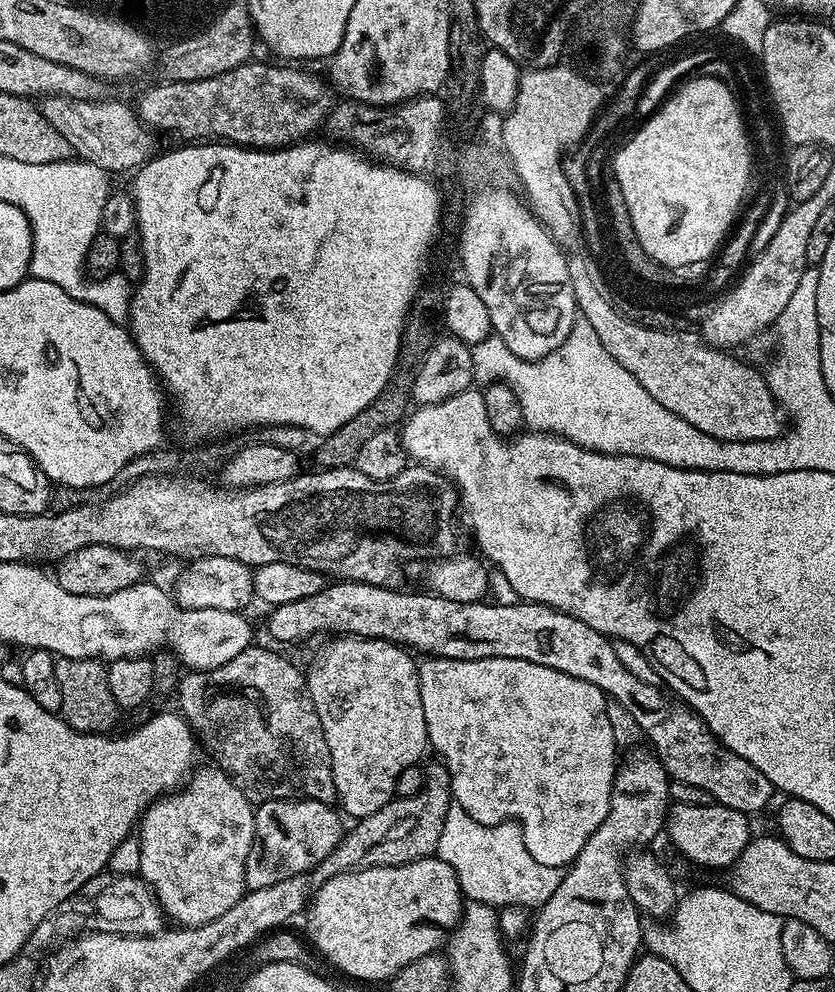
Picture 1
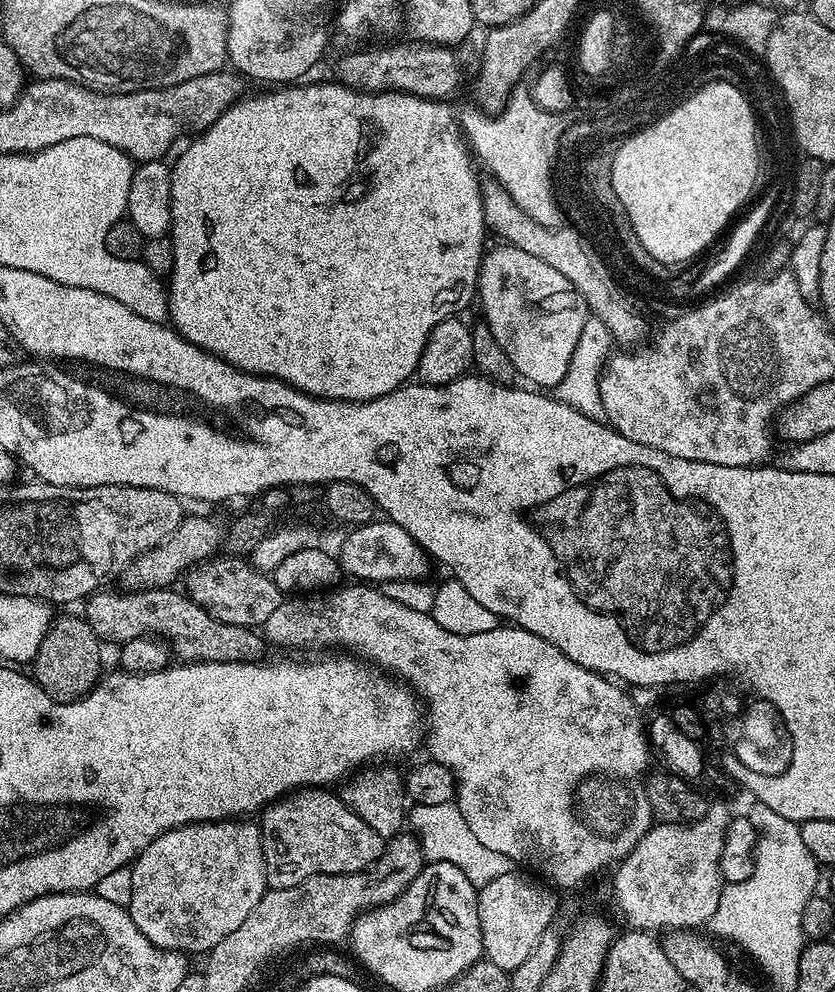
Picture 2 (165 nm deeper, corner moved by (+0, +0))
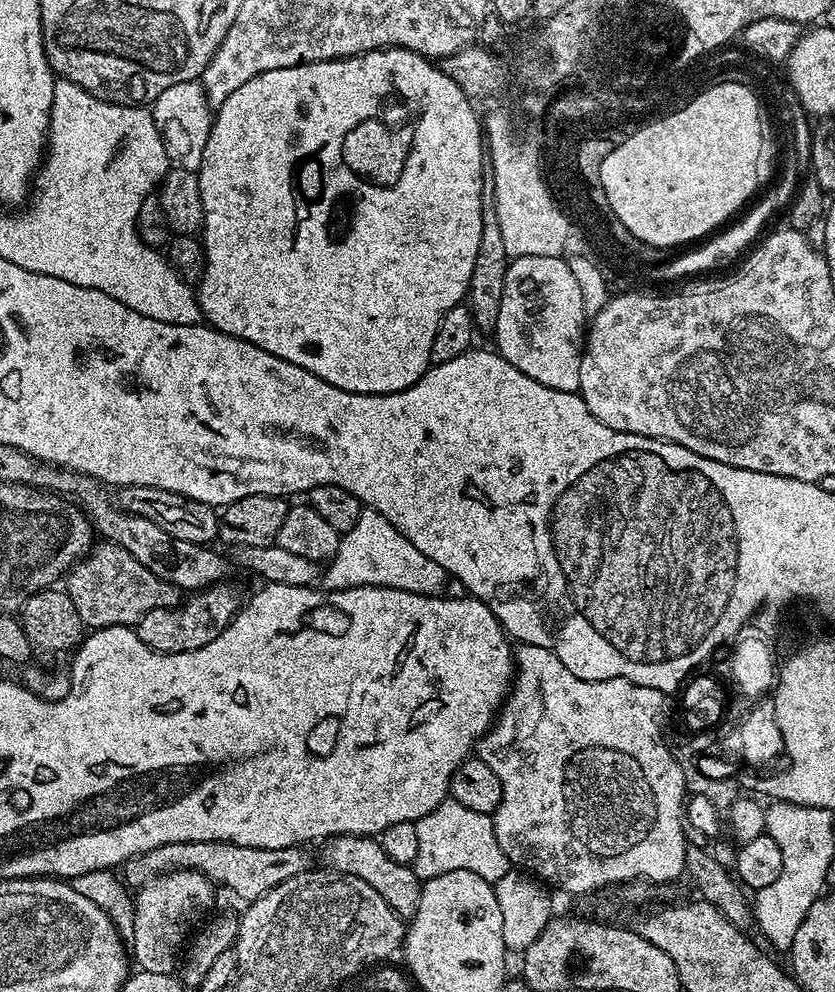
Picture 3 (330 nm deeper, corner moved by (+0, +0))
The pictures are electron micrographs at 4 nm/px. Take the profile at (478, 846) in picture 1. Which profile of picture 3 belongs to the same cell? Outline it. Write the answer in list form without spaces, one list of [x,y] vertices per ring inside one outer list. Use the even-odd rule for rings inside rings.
[[[449,798],[417,820],[415,825],[418,830],[418,858],[414,858],[411,867],[421,882],[450,870],[470,870],[470,874],[478,874],[478,878],[495,882],[510,871],[506,854],[502,854],[502,846],[498,846],[489,814],[466,810],[466,806]]]

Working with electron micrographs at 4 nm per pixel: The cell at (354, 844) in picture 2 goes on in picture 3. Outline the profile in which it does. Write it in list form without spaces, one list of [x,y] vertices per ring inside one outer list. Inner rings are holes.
[[[333,836],[323,841],[322,848],[325,869],[362,878],[362,882],[374,886],[374,890],[378,890],[378,894],[386,898],[386,902],[400,916],[401,921],[411,921],[418,910],[422,882],[411,866],[391,860],[386,850],[382,850],[379,839],[371,836]]]

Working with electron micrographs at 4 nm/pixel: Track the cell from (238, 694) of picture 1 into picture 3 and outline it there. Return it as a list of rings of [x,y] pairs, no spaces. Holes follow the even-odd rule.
[[[111,542],[97,543],[68,572],[66,583],[70,602],[74,602],[74,610],[78,610],[78,618],[88,630],[123,624],[134,626],[150,610],[174,608],[182,600],[181,589],[146,570],[130,550]]]

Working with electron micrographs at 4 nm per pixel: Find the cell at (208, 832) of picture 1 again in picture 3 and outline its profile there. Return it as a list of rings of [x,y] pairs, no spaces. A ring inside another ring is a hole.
[[[189,868],[163,872],[142,885],[134,896],[134,934],[130,937],[130,956],[135,967],[141,972],[173,975],[190,937],[209,915],[207,912],[215,906],[216,892],[217,885],[207,880],[202,873]]]

